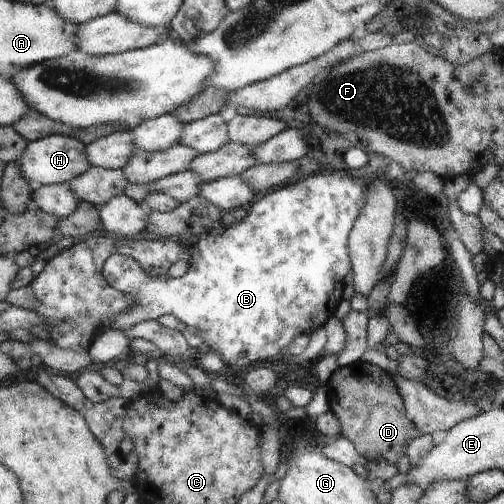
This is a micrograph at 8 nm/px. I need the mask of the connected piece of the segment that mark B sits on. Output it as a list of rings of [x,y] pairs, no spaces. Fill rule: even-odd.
[[[340,171],[334,172],[322,172],[322,174],[314,174],[314,176],[308,176],[296,184],[290,184],[286,186],[278,187],[256,197],[256,199],[247,207],[247,216],[245,216],[236,225],[229,227],[223,234],[216,236],[204,236],[197,246],[192,250],[193,259],[190,262],[189,271],[180,278],[170,278],[170,276],[155,276],[148,274],[144,270],[144,266],[140,264],[134,257],[129,257],[125,253],[116,253],[108,259],[105,266],[105,274],[107,280],[112,286],[116,287],[124,294],[132,294],[132,298],[136,298],[136,304],[124,312],[121,317],[116,318],[114,322],[106,322],[102,324],[102,327],[107,329],[120,329],[128,330],[140,322],[159,320],[167,315],[174,315],[180,318],[182,322],[187,323],[188,326],[193,326],[202,332],[206,343],[210,346],[212,351],[218,352],[224,360],[226,360],[228,366],[248,366],[248,364],[254,364],[258,360],[276,360],[278,354],[294,340],[296,334],[302,332],[312,332],[317,328],[320,328],[324,322],[330,320],[330,316],[334,316],[334,308],[340,304],[342,300],[342,284],[344,284],[344,276],[350,272],[350,256],[348,256],[348,232],[350,228],[354,226],[356,218],[360,214],[362,207],[367,204],[368,196],[366,196],[366,190],[369,190],[370,183],[360,180],[354,180],[350,178],[347,172],[342,174]]]

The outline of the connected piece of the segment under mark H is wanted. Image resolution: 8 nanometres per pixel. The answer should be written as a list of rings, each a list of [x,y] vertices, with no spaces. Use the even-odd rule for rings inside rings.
[[[54,135],[42,140],[30,141],[24,158],[19,160],[22,166],[22,174],[30,182],[40,182],[42,185],[65,184],[80,178],[82,174],[88,174],[92,170],[93,163],[87,150],[87,144],[80,139],[64,135]]]

